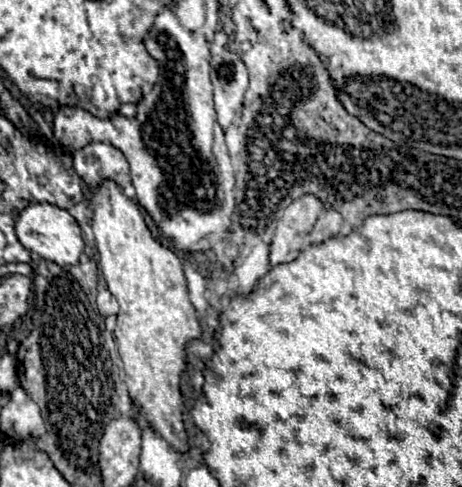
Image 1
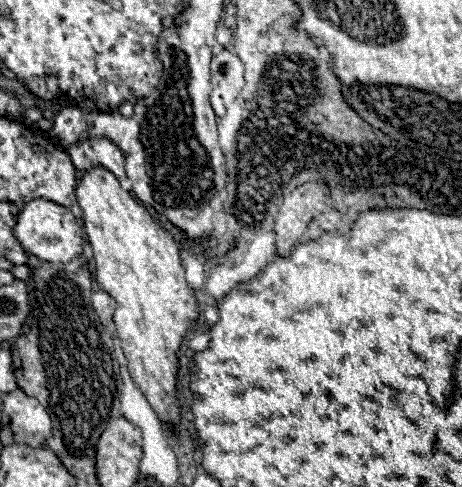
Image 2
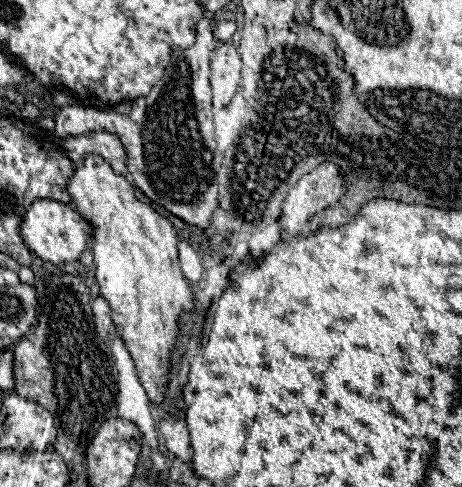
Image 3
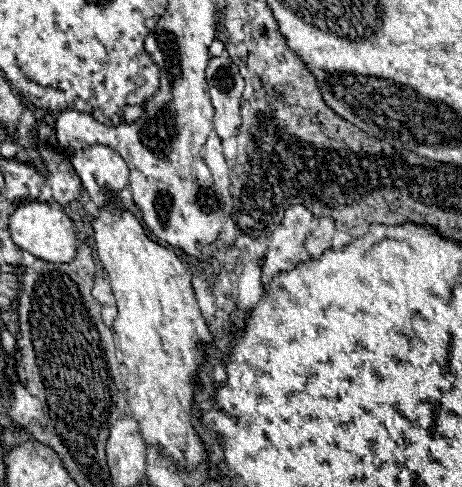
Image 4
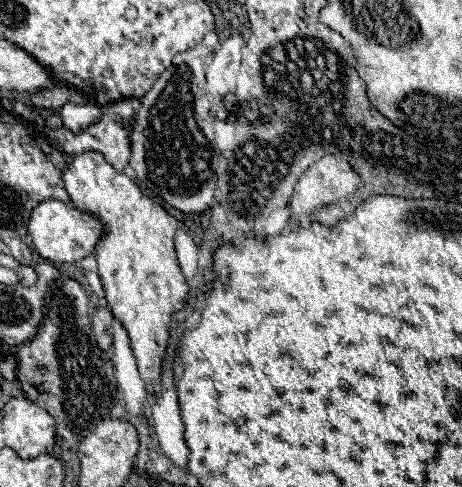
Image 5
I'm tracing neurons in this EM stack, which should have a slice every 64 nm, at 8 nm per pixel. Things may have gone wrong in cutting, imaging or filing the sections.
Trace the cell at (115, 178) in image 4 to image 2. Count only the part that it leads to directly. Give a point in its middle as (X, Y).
(91, 153)

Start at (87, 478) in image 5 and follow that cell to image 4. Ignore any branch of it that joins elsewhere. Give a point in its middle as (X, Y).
(126, 454)

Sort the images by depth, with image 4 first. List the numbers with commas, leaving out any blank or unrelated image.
4, 1, 2, 3, 5

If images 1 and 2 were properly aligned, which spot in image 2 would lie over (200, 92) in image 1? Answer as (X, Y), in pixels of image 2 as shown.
(198, 94)

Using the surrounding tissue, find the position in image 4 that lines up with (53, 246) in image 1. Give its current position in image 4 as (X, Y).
(47, 245)

